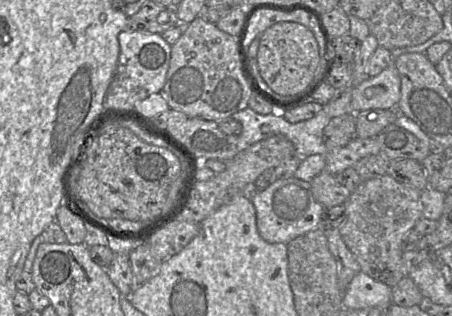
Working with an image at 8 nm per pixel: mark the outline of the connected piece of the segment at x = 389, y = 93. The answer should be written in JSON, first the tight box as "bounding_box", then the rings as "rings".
{"bounding_box":[351,63,401,112],"rings":[[[393,63],[381,73],[367,77],[353,88],[351,112],[368,109],[396,109],[401,96],[400,75]]]}

